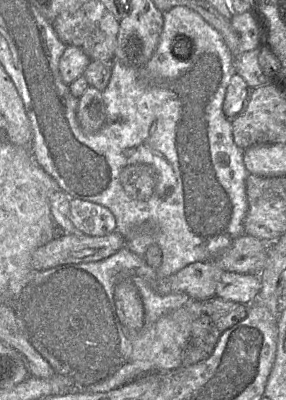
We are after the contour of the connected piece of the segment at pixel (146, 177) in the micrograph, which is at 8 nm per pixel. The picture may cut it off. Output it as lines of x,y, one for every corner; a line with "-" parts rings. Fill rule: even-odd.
132,164
120,172
120,182
129,197
136,200
147,200
154,192
157,183
157,172
149,164

